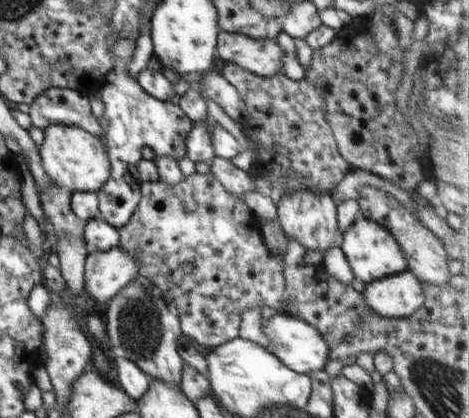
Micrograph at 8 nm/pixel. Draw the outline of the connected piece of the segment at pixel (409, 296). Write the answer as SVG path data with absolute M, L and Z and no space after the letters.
M405 269L366 284L363 297L367 305L385 317L404 318L415 313L426 299L422 282Z

